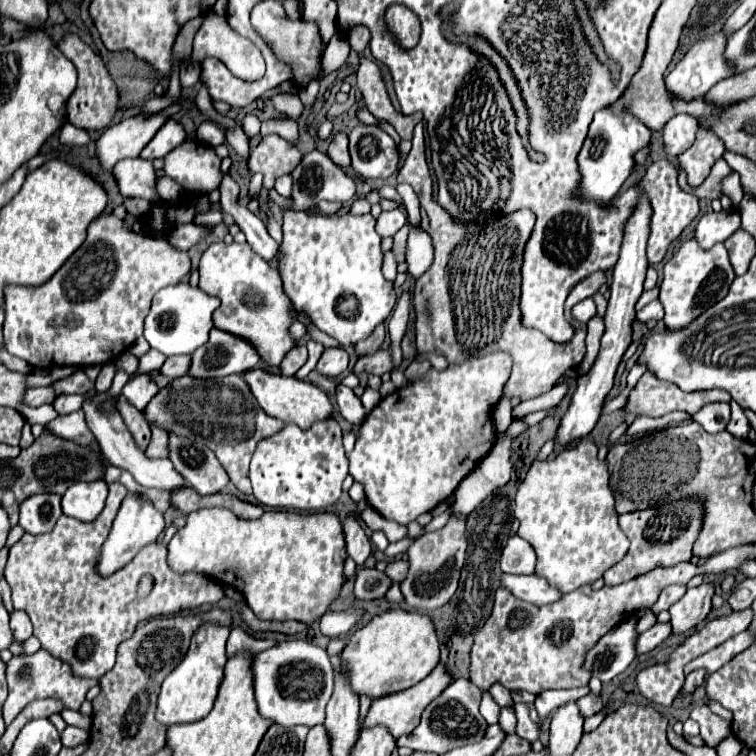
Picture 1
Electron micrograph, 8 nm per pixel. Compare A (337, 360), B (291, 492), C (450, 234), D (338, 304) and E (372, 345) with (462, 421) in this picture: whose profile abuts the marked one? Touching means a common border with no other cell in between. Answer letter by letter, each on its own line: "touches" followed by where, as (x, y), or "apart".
A: apart
B: touches (348, 463)
C: touches (511, 364)
D: apart
E: apart

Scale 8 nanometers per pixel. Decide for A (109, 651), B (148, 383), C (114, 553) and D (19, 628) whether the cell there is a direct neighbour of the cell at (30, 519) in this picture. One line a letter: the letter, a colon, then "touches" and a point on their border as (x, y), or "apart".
A: touches (44, 532)
B: apart
C: apart
D: apart

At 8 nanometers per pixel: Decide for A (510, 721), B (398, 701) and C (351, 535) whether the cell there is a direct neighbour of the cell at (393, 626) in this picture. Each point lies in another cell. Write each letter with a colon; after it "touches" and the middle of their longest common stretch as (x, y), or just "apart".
A: apart
B: touches (407, 687)
C: apart

